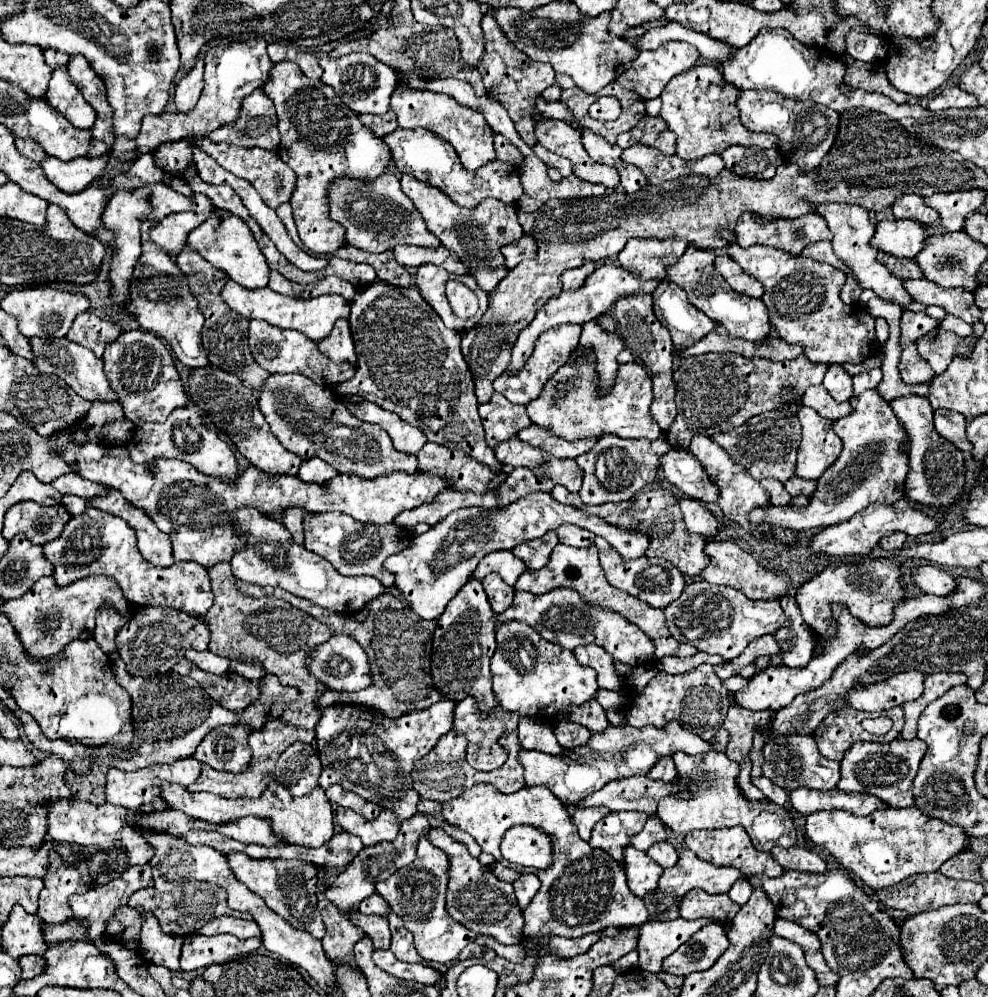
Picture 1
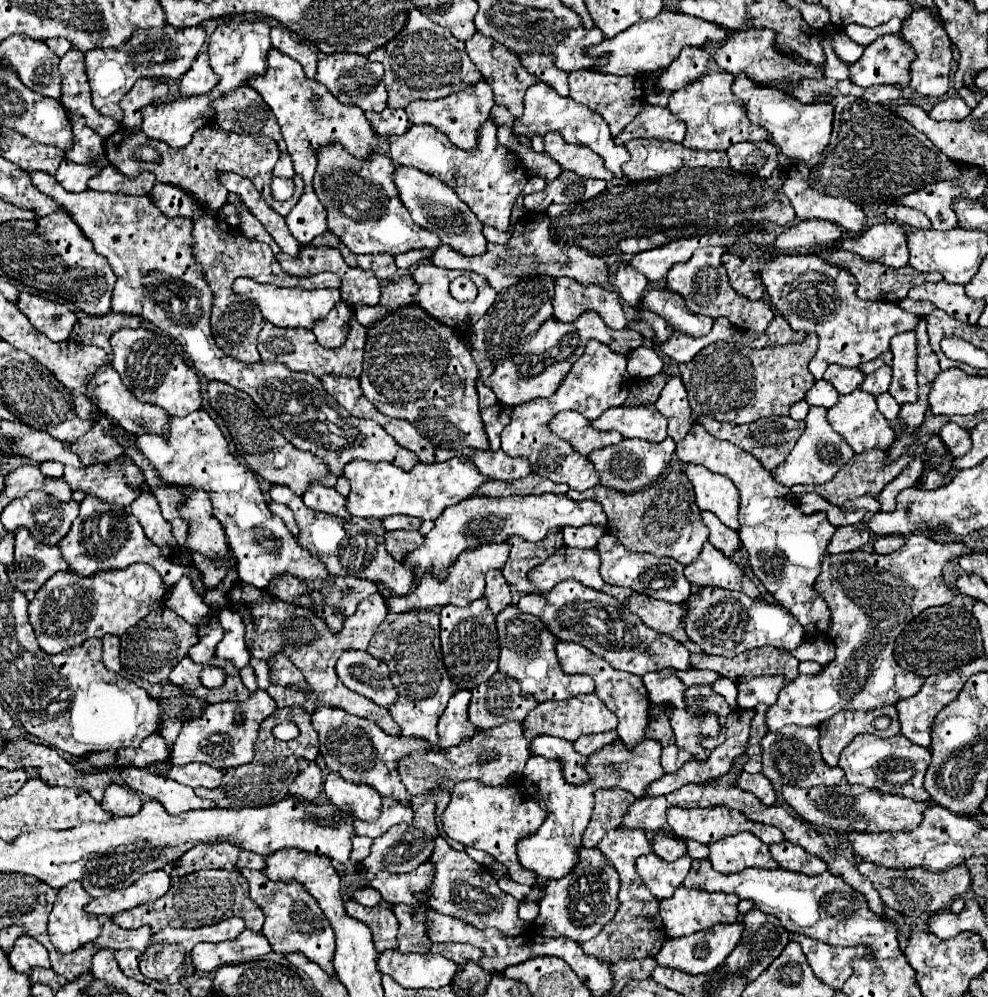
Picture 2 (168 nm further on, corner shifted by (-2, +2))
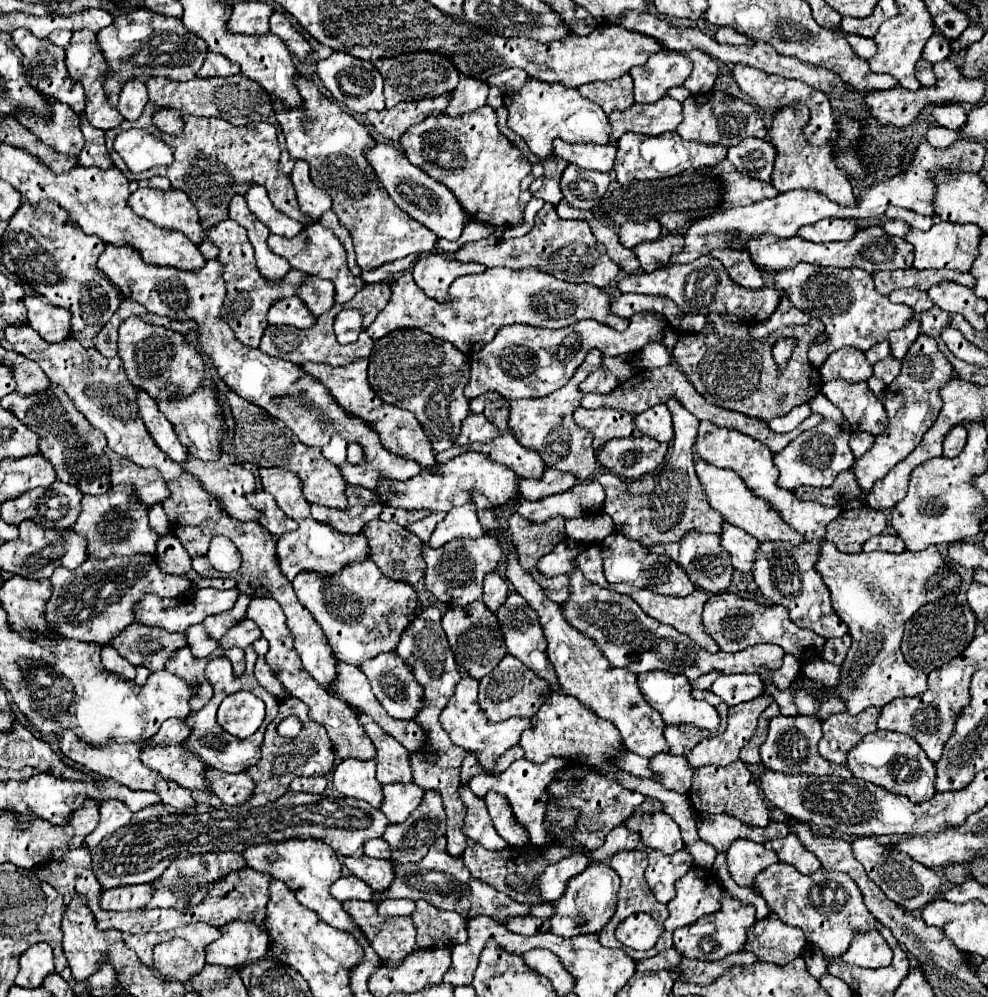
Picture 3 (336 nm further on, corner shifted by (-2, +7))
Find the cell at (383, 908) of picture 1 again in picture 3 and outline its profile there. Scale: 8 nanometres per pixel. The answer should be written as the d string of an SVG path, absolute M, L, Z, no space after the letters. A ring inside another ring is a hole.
M347 874L347 876L341 876L337 882L333 882L331 896L337 898L339 902L345 902L345 900L371 900L373 890L369 890L369 886L363 880L359 880L357 876Z

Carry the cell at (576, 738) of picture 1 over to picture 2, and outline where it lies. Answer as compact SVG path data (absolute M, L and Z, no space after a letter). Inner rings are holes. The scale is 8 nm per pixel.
M607 731L607 733L599 733L599 735L583 735L581 739L577 739L575 751L579 751L581 755L595 755L597 751L601 751L601 747L619 741L617 731Z

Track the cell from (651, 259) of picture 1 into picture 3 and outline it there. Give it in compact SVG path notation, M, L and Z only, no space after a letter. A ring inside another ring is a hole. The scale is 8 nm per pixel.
M647 220L647 222L625 222L619 232L619 240L625 248L635 248L641 242L647 240L657 240L661 236L661 226L657 220Z

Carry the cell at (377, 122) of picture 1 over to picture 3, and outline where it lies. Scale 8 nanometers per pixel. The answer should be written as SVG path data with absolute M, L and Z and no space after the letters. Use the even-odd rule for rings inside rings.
M447 96L437 98L423 98L423 100L411 100L411 102L399 102L393 108L385 108L381 112L369 110L365 114L367 124L371 124L381 136L397 142L399 136L411 126L421 122L423 118L441 112L445 108Z

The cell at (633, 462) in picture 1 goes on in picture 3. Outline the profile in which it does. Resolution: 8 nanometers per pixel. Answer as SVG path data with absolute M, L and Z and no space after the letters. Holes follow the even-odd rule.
M649 436L609 440L597 450L599 464L623 480L639 480L653 472L667 454L667 444Z

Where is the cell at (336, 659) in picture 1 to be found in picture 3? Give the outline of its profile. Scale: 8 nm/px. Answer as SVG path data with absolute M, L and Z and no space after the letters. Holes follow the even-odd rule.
M383 652L371 660L365 660L363 664L359 664L359 670L367 676L375 698L393 718L411 720L413 714L421 708L421 694L423 694L421 686L413 678L413 672L409 670L409 666L405 666L405 662L395 652Z

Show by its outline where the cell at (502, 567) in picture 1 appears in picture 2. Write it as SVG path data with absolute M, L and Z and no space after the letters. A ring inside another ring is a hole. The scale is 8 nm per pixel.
M495 543L495 545L485 545L485 547L475 547L475 549L463 551L459 555L459 559L455 559L453 567L449 567L447 579L439 581L439 579L435 579L435 575L425 573L409 595L389 597L387 607L391 613L405 613L405 611L413 611L413 609L433 609L433 607L445 607L445 605L467 607L475 599L483 597L485 573L489 569L503 569L507 557L509 557L509 547L505 543Z

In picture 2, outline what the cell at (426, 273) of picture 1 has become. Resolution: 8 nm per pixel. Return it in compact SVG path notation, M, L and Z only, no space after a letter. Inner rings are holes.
M429 261L417 265L417 269L413 271L413 279L419 283L419 295L417 295L419 305L421 305L429 315L433 315L437 321L441 321L441 323L445 323L445 325L449 325L449 327L453 327L453 329L455 329L455 327L463 327L463 329L473 327L473 325L489 311L489 307L495 303L495 297L497 297L497 291L489 285L489 281L487 281L483 275L473 273L473 271L471 271L471 273L463 273L463 271L441 269L441 267L437 267L437 265L431 265ZM459 275L469 275L469 277L475 281L475 285L477 285L477 289L479 289L479 295L475 297L475 301L461 303L461 301L457 301L457 299L451 297L451 293L449 293L449 283L453 281L453 277L459 277Z

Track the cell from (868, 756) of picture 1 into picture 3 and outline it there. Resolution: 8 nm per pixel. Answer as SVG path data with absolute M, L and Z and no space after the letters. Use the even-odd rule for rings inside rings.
M875 730L867 734L849 752L847 768L853 772L855 778L863 778L867 782L879 784L895 794L905 794L911 802L925 802L935 794L933 788L935 764L929 758L925 758L925 752L915 742L915 738L909 738L909 734L887 732L887 730Z

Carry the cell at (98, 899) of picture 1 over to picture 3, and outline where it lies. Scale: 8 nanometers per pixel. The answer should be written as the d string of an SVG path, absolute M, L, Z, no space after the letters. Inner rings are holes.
M137 884L137 886L121 886L113 890L105 890L101 894L103 910L139 910L151 902L153 884Z

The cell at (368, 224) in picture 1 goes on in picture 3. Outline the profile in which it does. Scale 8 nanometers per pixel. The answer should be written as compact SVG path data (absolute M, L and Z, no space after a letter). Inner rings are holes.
M299 76L297 86L303 98L301 108L283 110L283 106L273 100L277 120L287 140L289 156L309 162L313 184L333 198L333 212L353 238L357 264L363 270L375 270L381 264L393 262L407 254L423 254L433 250L437 236L417 220L409 218L389 198L387 190L381 186L377 174L369 166L365 150L373 148L375 140L371 138L367 126L347 114L339 102L325 98L311 78Z

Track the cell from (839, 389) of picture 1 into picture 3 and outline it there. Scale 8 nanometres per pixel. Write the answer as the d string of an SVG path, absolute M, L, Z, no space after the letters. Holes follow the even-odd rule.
M841 348L825 360L825 364L819 368L819 374L823 382L841 378L853 384L853 382L869 380L873 376L873 366L867 362L861 350Z

